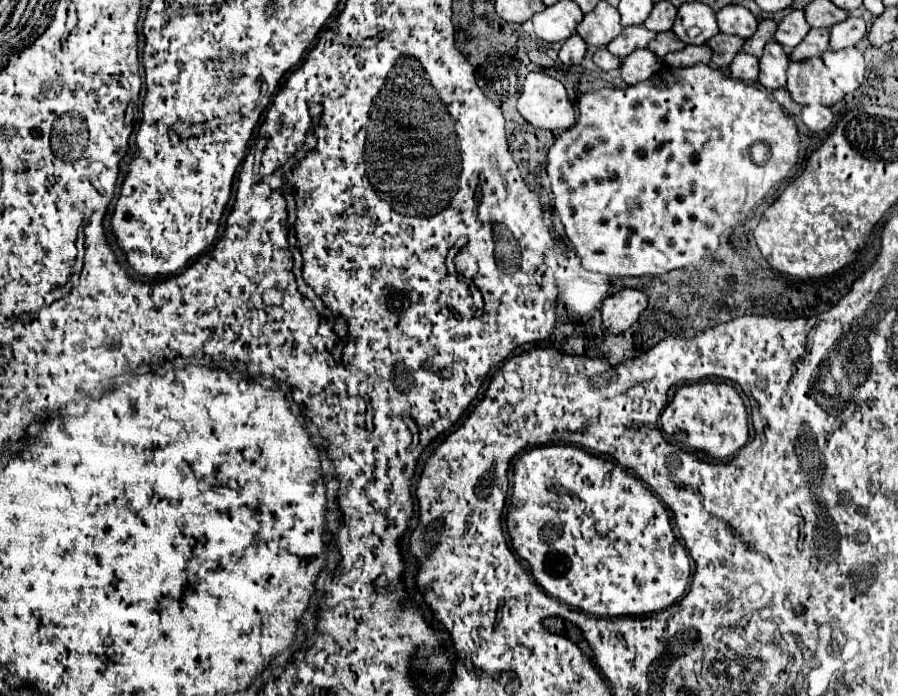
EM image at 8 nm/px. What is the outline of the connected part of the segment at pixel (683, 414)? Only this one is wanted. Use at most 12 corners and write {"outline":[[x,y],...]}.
{"outline":[[731,383],[677,389],[661,413],[681,449],[727,459],[749,441]]}

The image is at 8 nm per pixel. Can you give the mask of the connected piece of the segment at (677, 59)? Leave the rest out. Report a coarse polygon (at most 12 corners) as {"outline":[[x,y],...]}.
{"outline":[[685,45],[667,53],[669,67],[709,63],[707,45]]}

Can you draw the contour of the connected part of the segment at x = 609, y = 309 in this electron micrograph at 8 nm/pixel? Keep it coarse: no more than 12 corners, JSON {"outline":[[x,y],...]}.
{"outline":[[621,289],[603,303],[609,333],[627,331],[647,307],[647,295]]}

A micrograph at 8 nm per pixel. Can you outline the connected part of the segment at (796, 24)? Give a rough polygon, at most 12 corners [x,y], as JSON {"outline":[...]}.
{"outline":[[795,9],[777,23],[773,39],[793,49],[807,35],[805,13]]}

